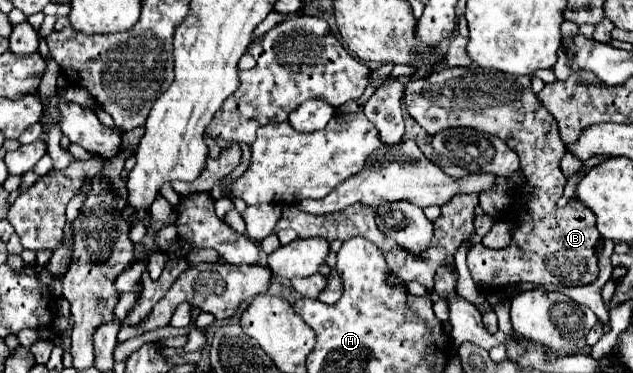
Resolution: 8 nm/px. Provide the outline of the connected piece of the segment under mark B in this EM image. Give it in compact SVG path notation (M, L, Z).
M448 67L442 71L434 71L424 79L408 81L404 91L404 101L410 117L428 133L434 135L448 127L472 127L486 131L490 135L500 137L514 153L520 157L520 171L526 179L520 189L512 193L512 245L506 249L488 249L478 243L474 245L467 255L467 265L470 275L476 283L476 287L484 293L496 291L500 287L516 285L516 283L554 283L564 287L578 287L578 285L590 285L598 279L598 255L596 247L600 241L600 233L596 229L596 217L578 201L572 197L566 207L558 207L556 201L564 195L566 177L560 171L560 159L566 153L564 143L558 137L558 127L554 117L550 117L550 111L536 99L536 95L530 91L530 77L522 75L508 75L508 73L496 73L490 69L480 67Z

